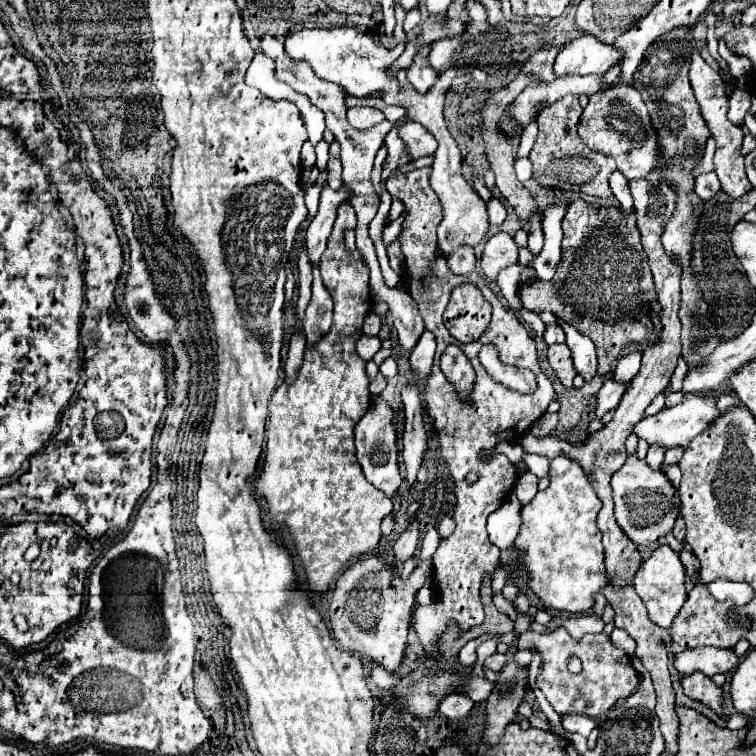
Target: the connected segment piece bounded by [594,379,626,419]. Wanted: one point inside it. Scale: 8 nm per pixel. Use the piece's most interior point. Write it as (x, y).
(608, 397)

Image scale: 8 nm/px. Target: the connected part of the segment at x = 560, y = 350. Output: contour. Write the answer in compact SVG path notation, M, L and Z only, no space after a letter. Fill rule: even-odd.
M566 343L550 345L548 347L548 363L554 369L556 377L562 381L566 389L572 389L572 379L576 377L576 369L572 363L572 353Z

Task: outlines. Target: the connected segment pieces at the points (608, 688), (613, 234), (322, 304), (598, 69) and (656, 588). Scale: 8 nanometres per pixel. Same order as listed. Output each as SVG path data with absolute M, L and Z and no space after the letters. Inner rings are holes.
M558 627L550 635L526 631L516 639L514 647L528 649L542 657L542 669L536 677L536 687L546 695L546 699L550 701L550 705L554 707L556 713L566 713L566 715L580 713L580 715L588 715L588 717L602 717L618 701L630 697L640 683L640 677L638 677L636 669L632 667L630 657L622 649L616 649L612 645L610 637L604 633L584 635L580 641L576 641L568 635L568 631L564 627ZM570 655L580 657L582 673L574 675L566 669Z
M584 199L570 203L562 223L562 261L550 281L524 283L518 289L524 309L542 313L550 311L570 323L578 333L590 337L598 353L598 375L608 377L612 363L634 343L642 345L654 337L650 319L656 287L644 255L634 209L624 213L622 207L596 207Z
M313 269L312 297L306 309L306 321L304 321L304 331L306 331L306 341L308 347L316 345L332 325L332 297L326 293L326 287L322 285L320 271Z
M580 35L578 39L566 41L554 59L554 75L590 75L606 73L606 69L618 61L622 53L614 45L606 45L592 35Z
M660 545L656 547L656 551L642 563L642 567L638 569L636 577L634 577L634 589L638 593L638 597L644 601L646 609L648 609L648 617L652 623L656 623L658 627L670 627L674 617L678 615L680 607L686 601L686 585L684 585L684 565L680 561L680 555L676 551L672 551L668 545Z

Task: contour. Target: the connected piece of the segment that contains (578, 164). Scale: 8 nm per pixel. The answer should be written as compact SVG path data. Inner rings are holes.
M574 95L562 97L560 101L556 101L552 107L544 109L538 115L540 135L530 151L530 161L534 163L534 177L542 187L574 189L594 197L610 197L612 191L608 185L608 175L616 169L616 163L614 159L596 153L584 145L584 141L576 133L580 115L582 115L582 107L578 103L578 97ZM586 183L590 183L590 189L584 189Z

